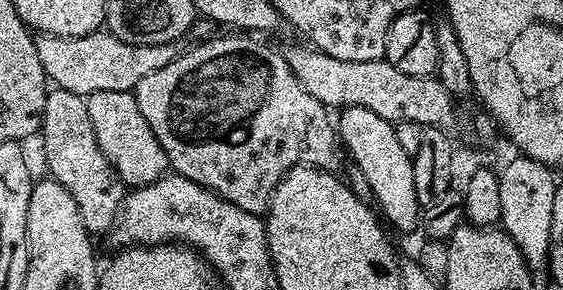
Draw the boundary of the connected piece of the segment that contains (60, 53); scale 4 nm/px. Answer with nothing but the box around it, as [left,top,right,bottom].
[35,31,181,95]

